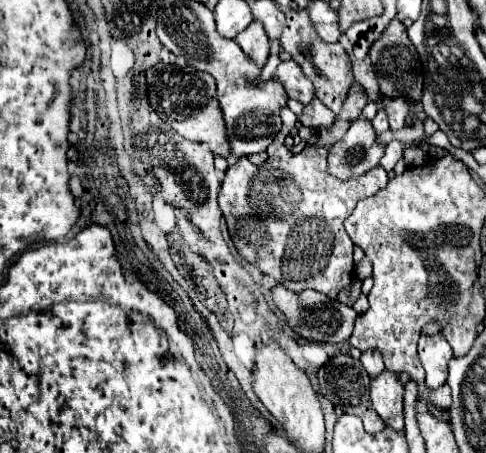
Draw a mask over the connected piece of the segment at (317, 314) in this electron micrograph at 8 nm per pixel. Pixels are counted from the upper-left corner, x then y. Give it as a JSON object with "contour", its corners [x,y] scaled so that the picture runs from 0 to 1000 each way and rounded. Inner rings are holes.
{"contour":[[[568,631],[560,640],[564,667],[568,675],[584,689],[593,720],[621,746],[630,751],[650,751],[650,755],[712,755],[724,742],[724,724],[728,724],[728,706],[733,706],[733,689],[728,680],[695,667],[695,662],[679,662],[658,645],[646,640],[626,640],[626,645],[601,645],[584,631]]]}

